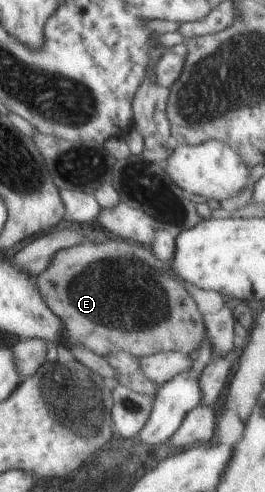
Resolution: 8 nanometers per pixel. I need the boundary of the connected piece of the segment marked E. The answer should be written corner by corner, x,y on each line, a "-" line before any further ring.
117,239
109,240
107,243
96,244
93,241
87,241
78,246
70,247
58,251
52,263
48,268
35,277
36,284
39,291
46,301
46,304
59,316
59,319
65,326
64,336
66,340
71,344
79,344
91,350
94,354
105,355
114,353
128,353
130,356
136,358
149,357
152,354
158,353
180,353
180,354
197,354
198,348
202,342
206,341
206,325
204,316
199,311
197,303
193,299
193,287
191,284
187,284
186,281
181,280
170,271
170,261
163,261
156,257
151,251
151,248
145,250
135,243
126,242

